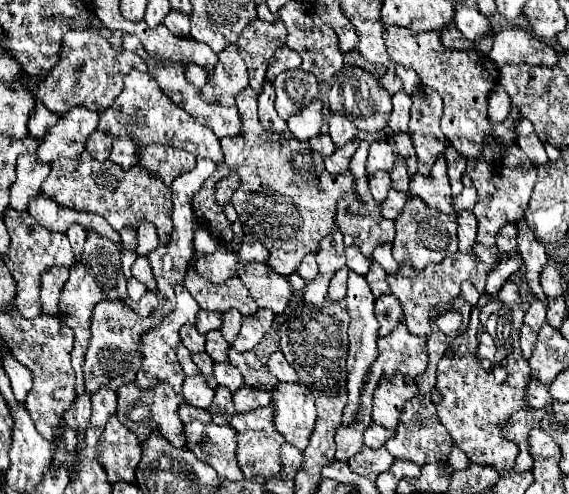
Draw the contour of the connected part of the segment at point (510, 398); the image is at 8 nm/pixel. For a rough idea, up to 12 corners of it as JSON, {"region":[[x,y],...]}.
{"region":[[518,285],[472,307],[436,369],[436,411],[500,475],[500,435],[528,409]]}

